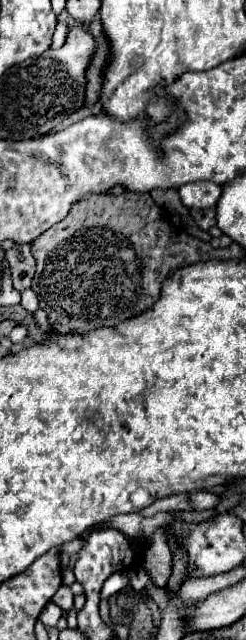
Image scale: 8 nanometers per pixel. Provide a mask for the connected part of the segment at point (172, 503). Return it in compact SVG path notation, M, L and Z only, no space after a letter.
M170 495L166 499L160 499L160 501L154 501L152 505L148 505L146 509L140 511L140 515L144 517L152 517L160 511L190 511L188 507L188 501L184 499L184 495Z

